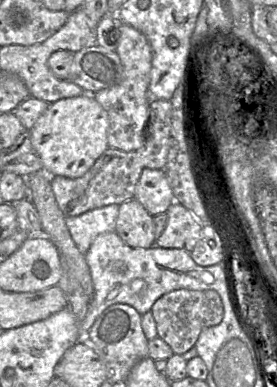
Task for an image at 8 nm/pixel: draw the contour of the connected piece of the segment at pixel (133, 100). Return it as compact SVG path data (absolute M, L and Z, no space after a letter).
M121 23L120 40L115 51L123 66L122 81L93 94L109 118L107 141L110 148L135 151L145 143L145 131L150 115L149 83L152 66L152 48L147 38L134 27Z

